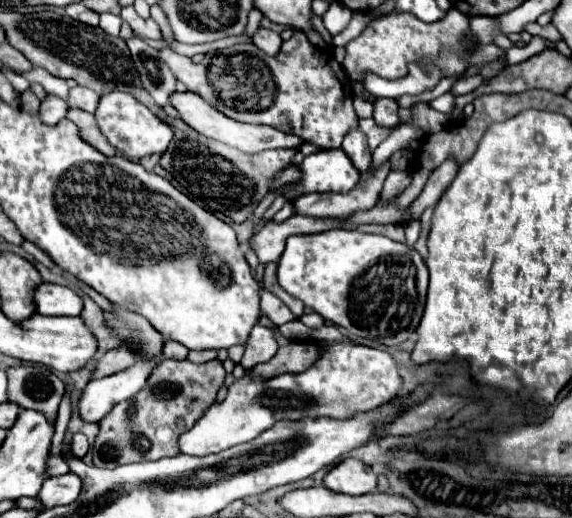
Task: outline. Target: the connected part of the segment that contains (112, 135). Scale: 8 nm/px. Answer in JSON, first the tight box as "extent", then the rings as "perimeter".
{"extent":[95,91,173,159],"perimeter":[[[113,91],[113,93],[105,93],[99,99],[97,111],[95,111],[99,129],[105,133],[105,137],[109,139],[109,143],[123,153],[129,159],[141,159],[145,155],[151,153],[163,153],[169,145],[169,141],[173,139],[173,131],[167,123],[163,123],[157,115],[153,115],[143,103],[139,103],[131,93],[123,93],[123,91]]]}

